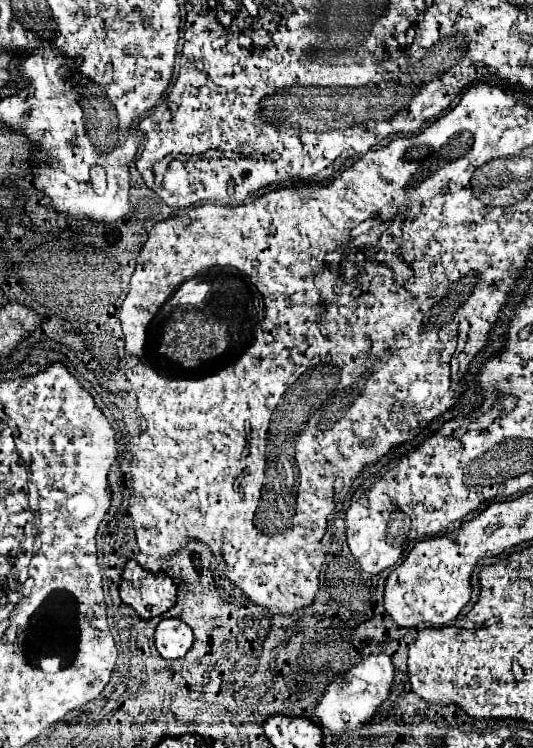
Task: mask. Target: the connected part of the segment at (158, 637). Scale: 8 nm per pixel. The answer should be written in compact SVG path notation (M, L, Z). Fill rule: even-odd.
M163 618L155 632L155 644L163 658L183 658L193 646L193 632L179 618Z

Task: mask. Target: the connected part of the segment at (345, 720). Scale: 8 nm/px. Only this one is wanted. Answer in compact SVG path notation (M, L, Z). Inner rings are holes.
M385 654L365 656L359 666L347 672L345 680L335 680L329 684L329 688L325 690L325 694L321 696L315 708L315 716L319 718L321 726L331 732L347 732L347 730L361 728L363 724L373 720L377 710L389 698L393 678L395 678L395 666L389 656Z

